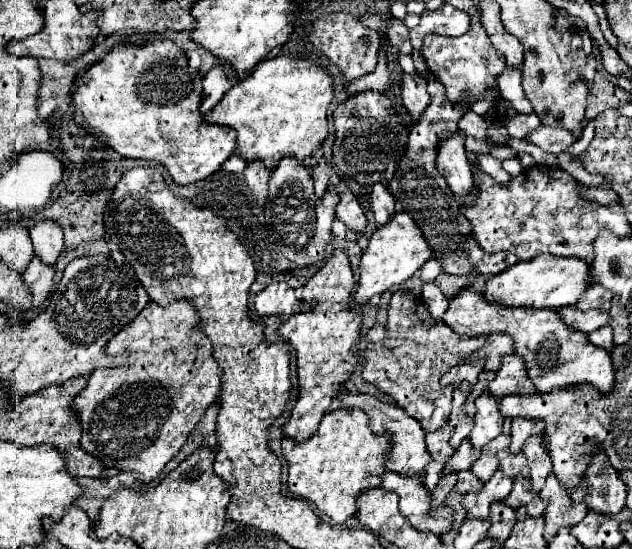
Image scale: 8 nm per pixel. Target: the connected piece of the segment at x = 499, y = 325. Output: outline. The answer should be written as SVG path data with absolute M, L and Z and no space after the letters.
M461 289L449 301L449 309L443 313L443 321L457 335L483 335L493 331L507 331L515 339L515 353L525 359L529 379L535 383L539 393L575 387L581 383L589 383L601 393L607 393L615 385L615 369L609 353L587 341L587 335L583 331L565 325L557 309L509 307L487 301L481 291Z

